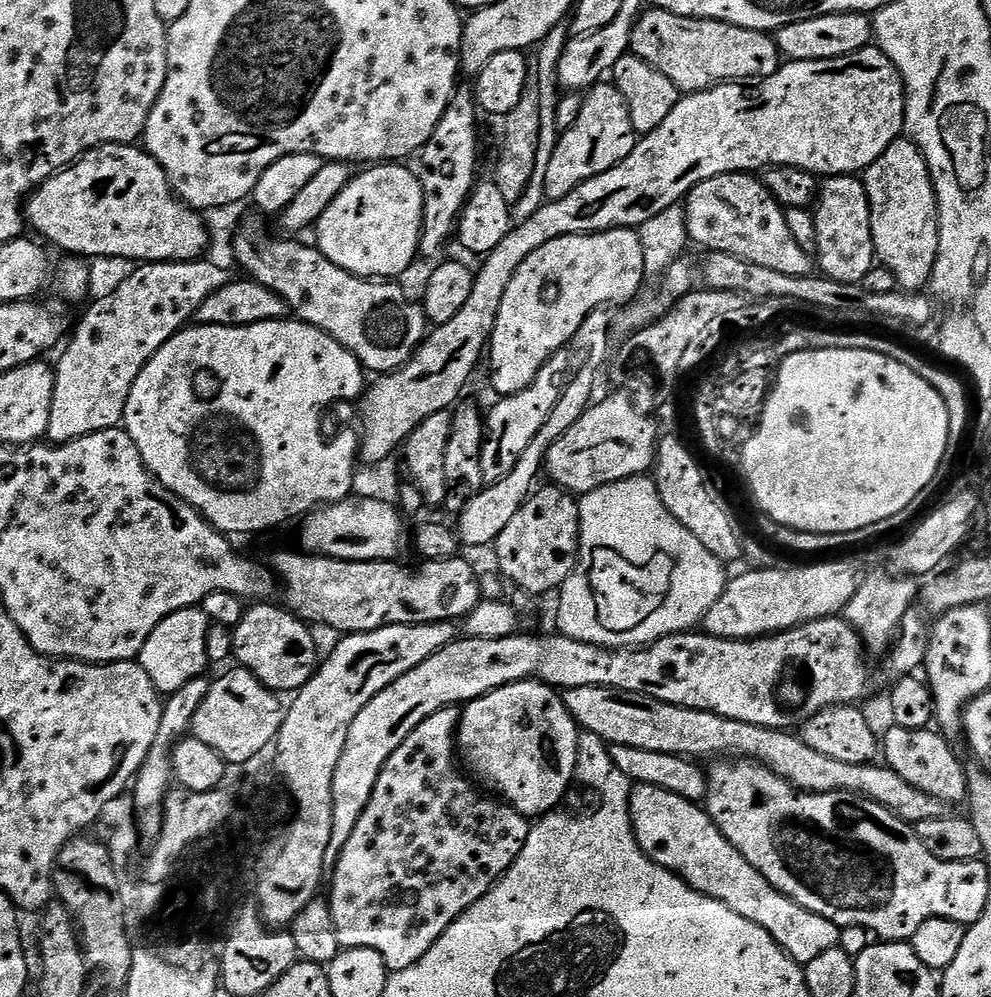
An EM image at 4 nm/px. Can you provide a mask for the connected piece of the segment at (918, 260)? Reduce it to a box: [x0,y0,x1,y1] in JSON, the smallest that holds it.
[862,138,940,294]

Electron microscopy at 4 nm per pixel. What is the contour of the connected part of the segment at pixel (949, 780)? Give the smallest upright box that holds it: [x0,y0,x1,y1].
[882,727,968,806]

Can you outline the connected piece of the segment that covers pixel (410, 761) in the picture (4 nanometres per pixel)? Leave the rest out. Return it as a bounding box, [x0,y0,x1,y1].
[330,706,529,973]

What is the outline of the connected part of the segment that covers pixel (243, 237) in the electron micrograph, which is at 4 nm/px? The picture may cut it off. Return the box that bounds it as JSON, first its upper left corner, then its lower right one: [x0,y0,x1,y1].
[236,216,430,373]

